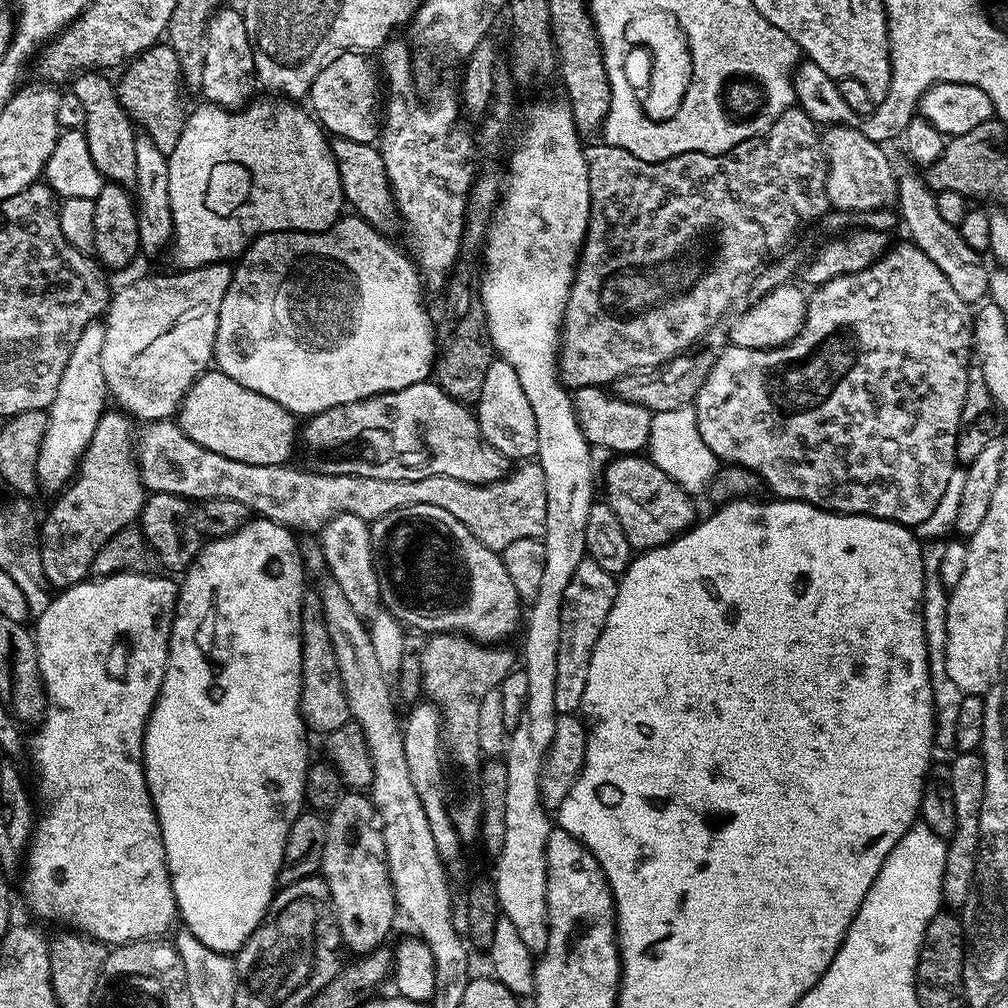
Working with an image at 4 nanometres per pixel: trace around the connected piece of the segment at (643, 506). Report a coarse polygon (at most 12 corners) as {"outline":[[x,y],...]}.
{"outline":[[644,454],[604,472],[632,550],[668,544],[697,519],[693,497]]}

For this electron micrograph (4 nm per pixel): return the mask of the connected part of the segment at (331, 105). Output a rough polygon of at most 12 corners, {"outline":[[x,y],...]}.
{"outline":[[342,54],[314,78],[315,119],[332,136],[376,144],[382,84],[373,61]]}

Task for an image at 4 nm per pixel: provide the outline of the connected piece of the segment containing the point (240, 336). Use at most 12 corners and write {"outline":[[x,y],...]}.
{"outline":[[355,214],[266,232],[215,367],[297,418],[425,383],[415,263]]}

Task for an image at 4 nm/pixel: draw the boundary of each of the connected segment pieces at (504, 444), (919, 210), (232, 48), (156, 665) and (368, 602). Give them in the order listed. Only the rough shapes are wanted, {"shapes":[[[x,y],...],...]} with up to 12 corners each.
{"shapes":[[[493,359],[474,415],[512,462],[538,452],[538,427],[518,376]],[[900,176],[895,203],[911,243],[962,302],[987,297],[989,265],[938,214],[923,179]],[[239,7],[208,20],[207,103],[239,110],[253,99],[252,41]],[[178,584],[35,617],[32,912],[101,944],[177,919],[144,729]],[[340,513],[318,537],[358,616],[382,605],[370,526]]]}

